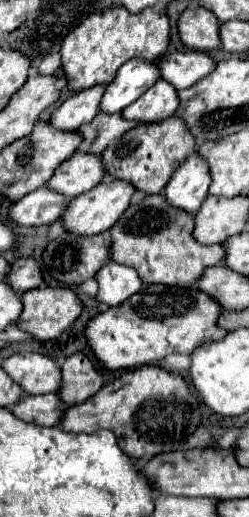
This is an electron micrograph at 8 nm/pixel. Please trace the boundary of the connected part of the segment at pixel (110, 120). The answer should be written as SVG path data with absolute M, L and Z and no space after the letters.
M98 112L98 116L90 124L78 128L78 132L84 138L84 142L80 144L80 150L88 154L102 154L114 140L124 136L136 124L138 124L136 120L132 122L132 120L122 118L120 112L116 114Z

